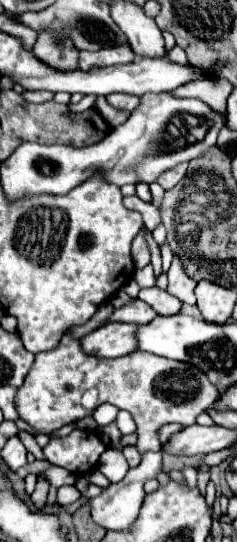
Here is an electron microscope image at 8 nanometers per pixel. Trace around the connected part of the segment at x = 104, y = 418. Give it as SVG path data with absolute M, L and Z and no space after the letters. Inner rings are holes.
M100 404L100 406L94 410L92 418L96 420L98 426L106 426L106 424L110 424L110 422L116 420L116 414L118 414L118 408L116 408L116 406L112 406L112 404Z

